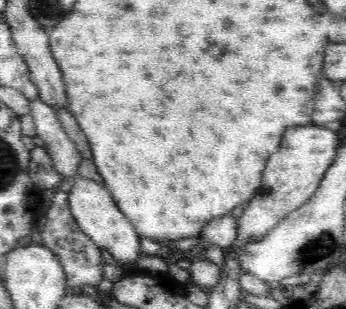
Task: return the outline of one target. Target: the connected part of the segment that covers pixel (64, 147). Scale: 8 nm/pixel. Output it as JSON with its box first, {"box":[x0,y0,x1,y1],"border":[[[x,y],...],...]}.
{"box":[29,100,83,179],"border":[[[31,100],[29,106],[30,115],[36,127],[36,135],[39,139],[43,139],[44,148],[51,157],[55,171],[62,179],[77,176],[77,167],[83,157],[75,146],[75,142],[64,130],[57,113],[51,106],[40,100]]]}

